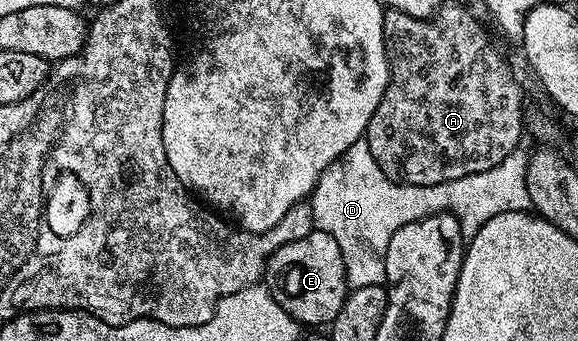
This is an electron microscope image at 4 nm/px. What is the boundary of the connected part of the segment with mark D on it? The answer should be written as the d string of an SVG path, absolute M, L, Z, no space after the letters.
M366 139L353 142L345 154L341 154L321 174L315 191L309 197L313 210L313 218L318 231L329 234L333 242L341 248L341 258L345 262L347 283L351 288L383 284L386 281L385 254L389 250L389 238L401 230L401 226L409 226L409 222L432 216L438 212L449 212L457 218L464 238L470 238L489 222L489 218L497 218L502 212L525 212L531 208L531 199L527 189L527 156L516 150L497 166L487 172L469 174L465 178L457 178L440 184L405 184L398 180L390 180L383 173L381 166L373 158Z

